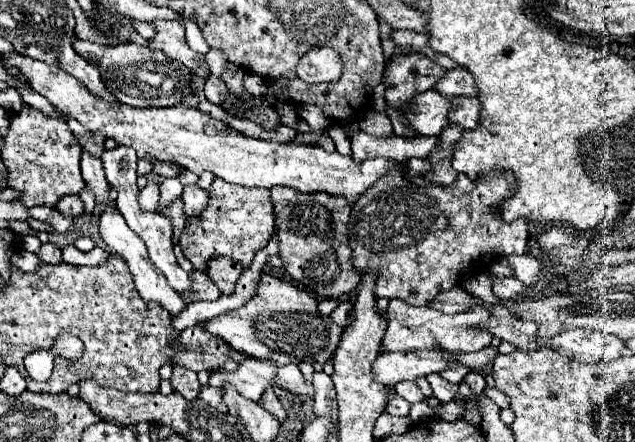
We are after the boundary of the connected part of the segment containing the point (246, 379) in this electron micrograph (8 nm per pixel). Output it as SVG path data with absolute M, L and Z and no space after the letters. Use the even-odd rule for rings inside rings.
M245 359L238 364L235 372L220 369L209 375L209 385L223 387L228 382L244 397L251 401L259 401L265 387L275 379L277 365L271 361L259 361L259 359Z

